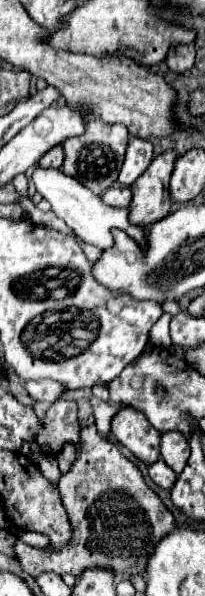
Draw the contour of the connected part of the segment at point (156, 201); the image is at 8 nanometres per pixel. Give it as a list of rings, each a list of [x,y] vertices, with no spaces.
[[[164,151],[154,157],[148,169],[132,183],[132,205],[128,207],[128,219],[136,225],[152,225],[164,219],[170,211],[172,199],[168,193],[168,181],[174,169],[176,151]]]

